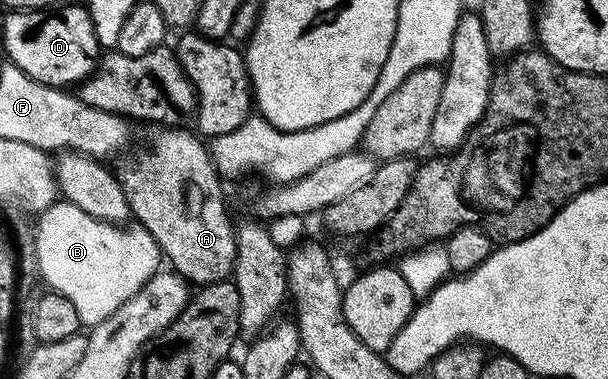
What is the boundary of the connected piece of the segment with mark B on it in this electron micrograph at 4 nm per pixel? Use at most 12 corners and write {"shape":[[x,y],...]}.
{"shape":[[40,211],[40,277],[89,328],[163,262],[142,226]]}

